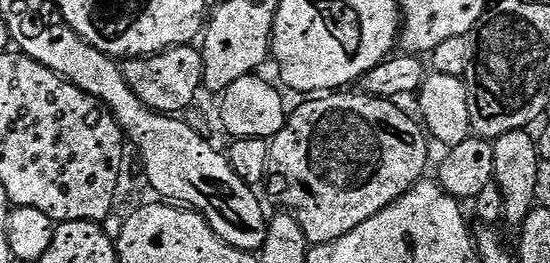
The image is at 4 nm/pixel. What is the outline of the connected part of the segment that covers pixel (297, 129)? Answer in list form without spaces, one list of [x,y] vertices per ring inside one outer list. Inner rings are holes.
[[[333,91],[316,99],[302,100],[305,102],[288,114],[283,131],[272,138],[269,146],[269,193],[303,227],[310,246],[330,245],[355,231],[355,227],[379,215],[379,211],[398,201],[426,176],[431,141],[422,126],[392,100],[371,97],[361,91],[349,92],[353,91]]]

